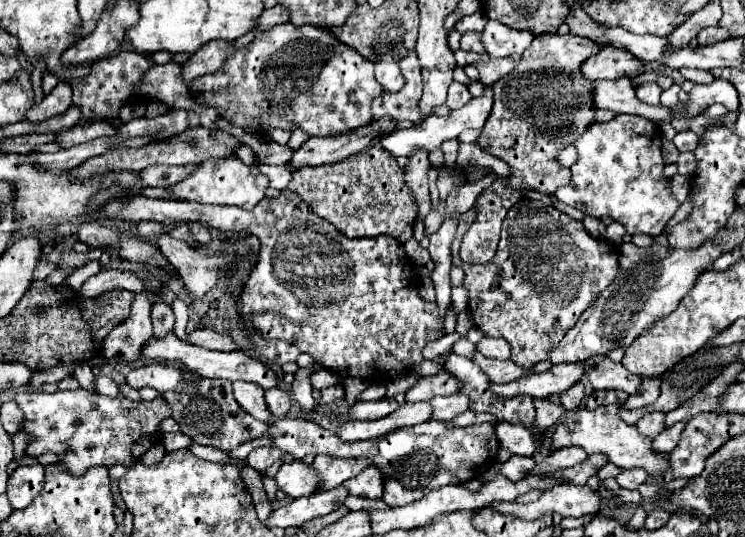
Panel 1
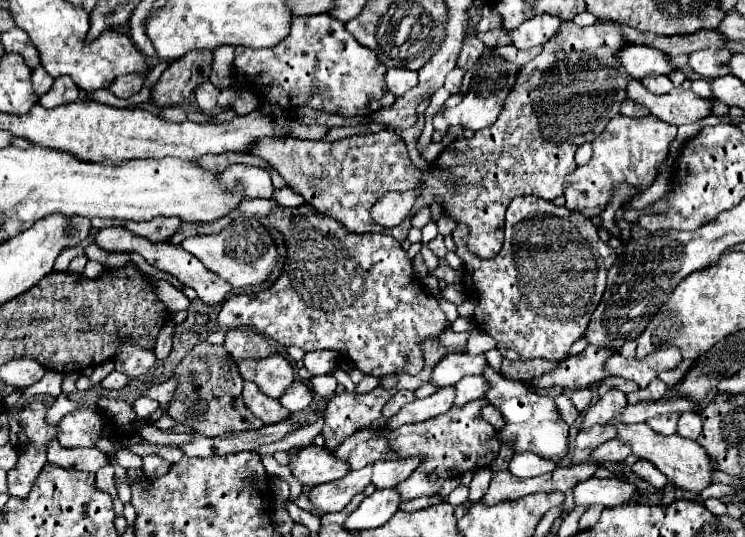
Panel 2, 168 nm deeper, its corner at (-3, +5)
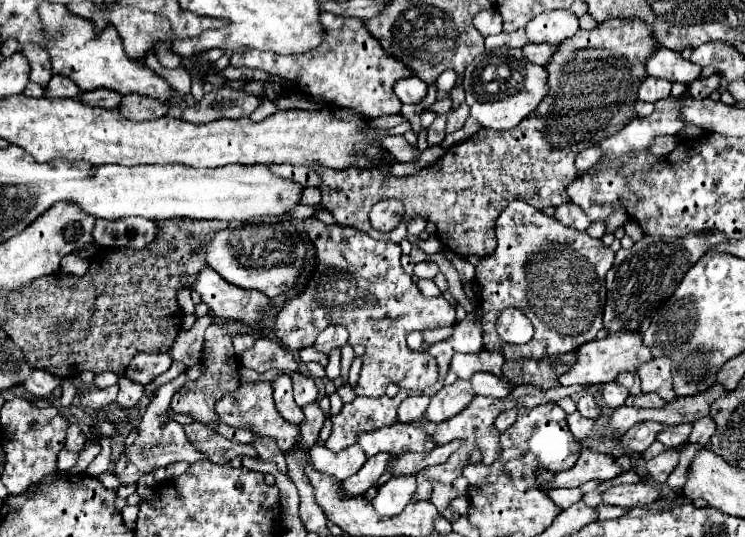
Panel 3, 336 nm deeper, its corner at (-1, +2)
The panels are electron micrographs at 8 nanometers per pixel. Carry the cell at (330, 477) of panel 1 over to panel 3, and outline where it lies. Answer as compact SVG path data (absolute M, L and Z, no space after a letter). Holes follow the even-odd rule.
M394 423L370 433L360 433L358 445L366 451L368 457L384 451L394 457L400 457L410 451L432 451L436 447L432 435L414 423Z

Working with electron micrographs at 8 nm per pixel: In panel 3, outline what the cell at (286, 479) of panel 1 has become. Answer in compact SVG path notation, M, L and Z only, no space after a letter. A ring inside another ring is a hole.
M314 445L314 449L310 449L310 459L318 471L332 475L340 481L358 473L362 469L362 465L368 461L368 457L366 457L366 453L362 453L360 445L350 445L338 453L334 453L322 445Z

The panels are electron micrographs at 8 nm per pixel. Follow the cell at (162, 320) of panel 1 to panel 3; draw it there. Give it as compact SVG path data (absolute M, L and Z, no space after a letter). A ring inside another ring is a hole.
M138 353L126 367L124 377L146 385L150 381L154 381L154 377L160 375L160 371L168 371L168 367L172 365L172 357L168 353L158 353L158 355L146 355L146 353Z

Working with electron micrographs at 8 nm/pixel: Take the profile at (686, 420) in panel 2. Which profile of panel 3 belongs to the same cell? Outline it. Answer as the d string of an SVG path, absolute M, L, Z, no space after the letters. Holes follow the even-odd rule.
M704 417L704 419L698 419L694 423L694 429L690 433L690 443L700 443L700 445L706 445L706 441L714 435L716 431L716 423L710 419L710 417Z

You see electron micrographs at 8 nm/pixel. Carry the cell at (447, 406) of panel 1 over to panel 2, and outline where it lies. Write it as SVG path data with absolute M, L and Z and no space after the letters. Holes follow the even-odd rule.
M468 376L462 378L456 384L456 398L454 398L454 406L464 406L472 400L480 400L484 398L484 390L488 388L488 384L484 382L482 376Z

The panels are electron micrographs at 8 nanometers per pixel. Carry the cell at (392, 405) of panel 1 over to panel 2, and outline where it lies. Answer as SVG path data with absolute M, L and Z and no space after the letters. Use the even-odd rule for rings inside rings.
M398 390L386 404L384 404L384 408L382 408L382 416L384 418L390 418L390 416L394 416L404 404L408 404L408 402L412 402L416 396L414 396L414 392L410 392L410 390Z

